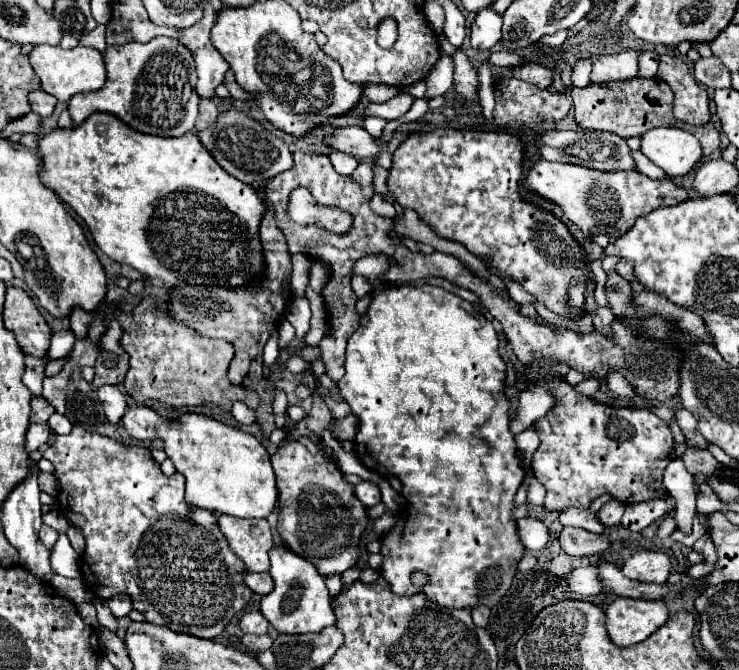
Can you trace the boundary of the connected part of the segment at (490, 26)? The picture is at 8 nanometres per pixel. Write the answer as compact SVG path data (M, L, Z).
M493 9L477 11L473 21L473 49L489 51L501 41L501 15Z

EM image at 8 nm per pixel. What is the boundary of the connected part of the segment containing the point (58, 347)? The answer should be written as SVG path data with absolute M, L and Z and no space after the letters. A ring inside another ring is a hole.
M57 331L57 333L53 333L47 357L49 359L61 359L61 357L65 357L71 351L73 343L75 343L75 337L73 337L71 331Z

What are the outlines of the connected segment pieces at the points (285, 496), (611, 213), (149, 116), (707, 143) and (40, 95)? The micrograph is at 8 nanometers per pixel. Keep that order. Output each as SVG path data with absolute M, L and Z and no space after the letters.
M311 439L311 443L317 447L313 453L309 447L305 447L299 441L289 441L287 445L281 445L271 455L271 465L277 477L277 489L279 489L279 523L277 531L287 549L293 553L305 557L309 563L315 565L315 569L323 575L341 575L343 571L351 569L357 563L359 557L359 539L363 529L367 527L369 519L365 513L365 505L353 495L353 485L343 481L343 473L329 461L321 449L319 439Z
M537 161L527 179L525 189L561 207L563 215L587 235L621 237L641 215L651 213L661 205L677 205L689 199L687 189L677 187L669 177L649 179L647 175L629 171L595 171L581 165Z
M155 37L149 43L131 41L119 47L107 47L105 55L107 83L89 93L79 93L69 101L69 115L81 125L93 113L111 113L139 133L161 137L181 137L195 127L199 95L195 91L197 71L193 55L175 39Z
M707 123L703 127L691 127L689 131L699 139L701 149L703 149L703 155L711 155L713 151L717 151L719 131L713 127L713 123Z
M37 89L37 91L29 93L29 103L31 103L33 113L37 113L37 115L41 115L41 117L49 117L49 115L53 113L55 105L57 105L57 99L51 97L49 93Z

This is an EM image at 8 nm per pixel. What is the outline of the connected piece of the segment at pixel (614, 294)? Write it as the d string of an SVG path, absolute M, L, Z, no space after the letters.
M605 257L603 259L603 269L609 275L607 277L607 285L605 285L609 307L615 311L615 315L623 315L623 311L625 311L625 315L631 317L633 315L633 307L631 307L631 303L627 303L627 301L631 301L629 299L631 289L627 285L627 281L621 281L621 277L615 271L615 265L617 265L617 257Z

